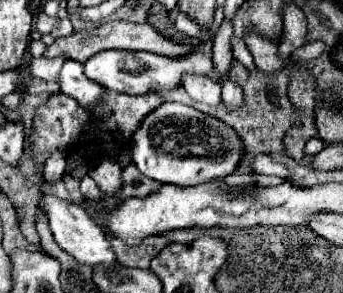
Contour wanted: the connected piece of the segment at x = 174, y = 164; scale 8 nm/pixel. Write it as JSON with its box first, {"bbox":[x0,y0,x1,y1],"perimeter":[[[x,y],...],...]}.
{"bbox":[129,102,241,186],"perimeter":[[[165,102],[149,112],[129,142],[131,158],[141,174],[161,184],[195,186],[211,178],[223,178],[231,174],[239,164],[241,140],[223,122],[197,112],[191,106]]]}

